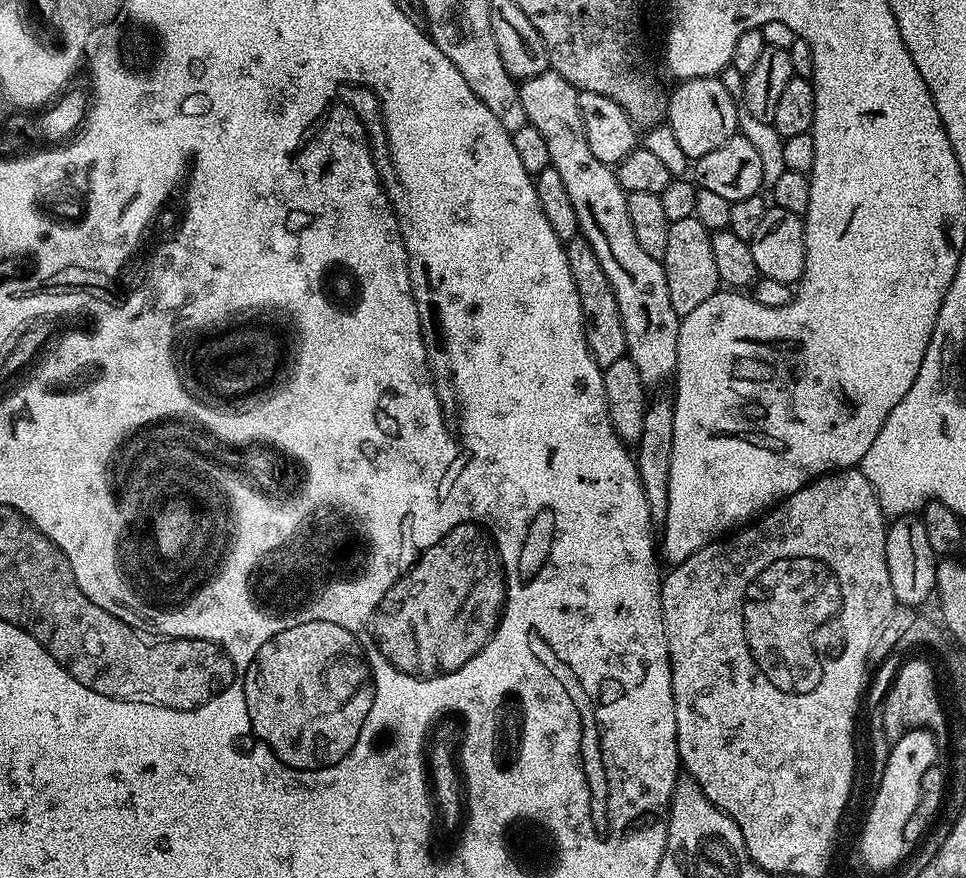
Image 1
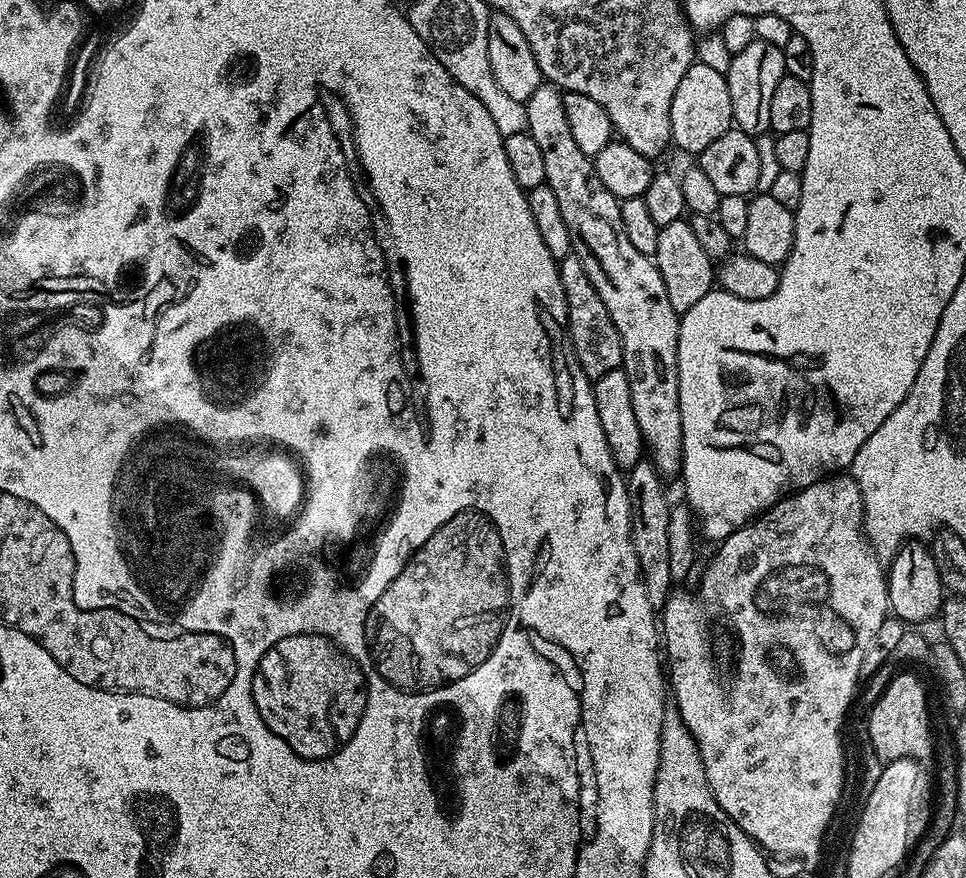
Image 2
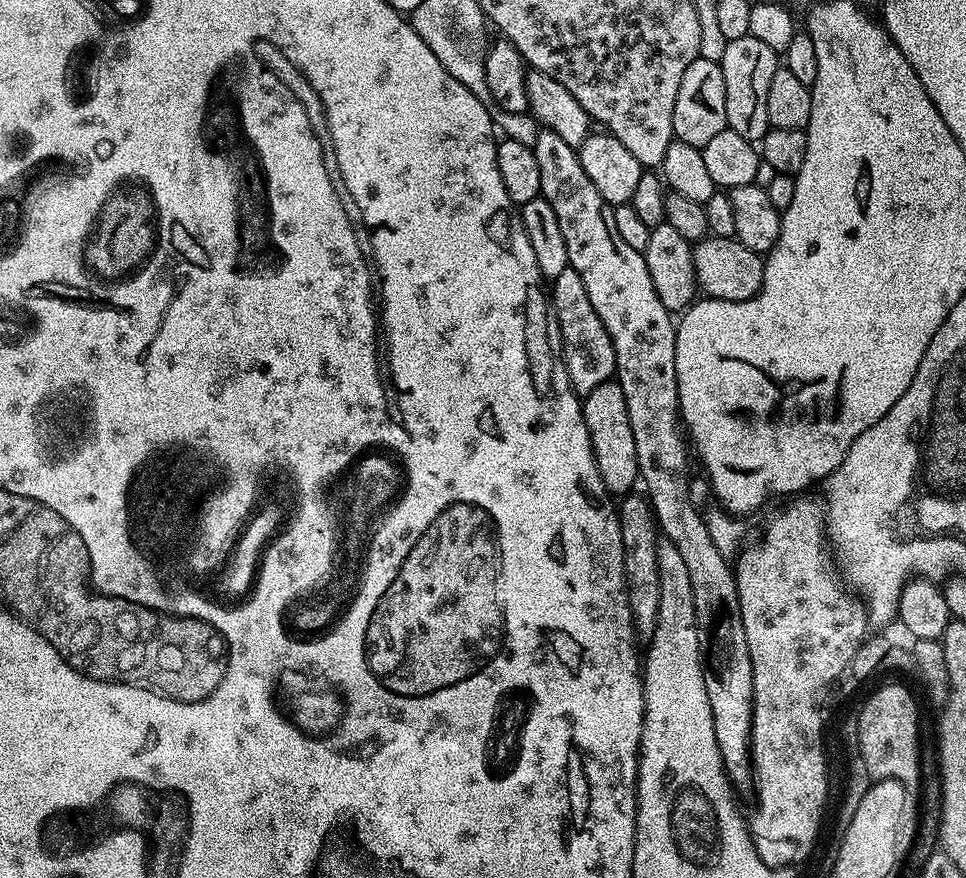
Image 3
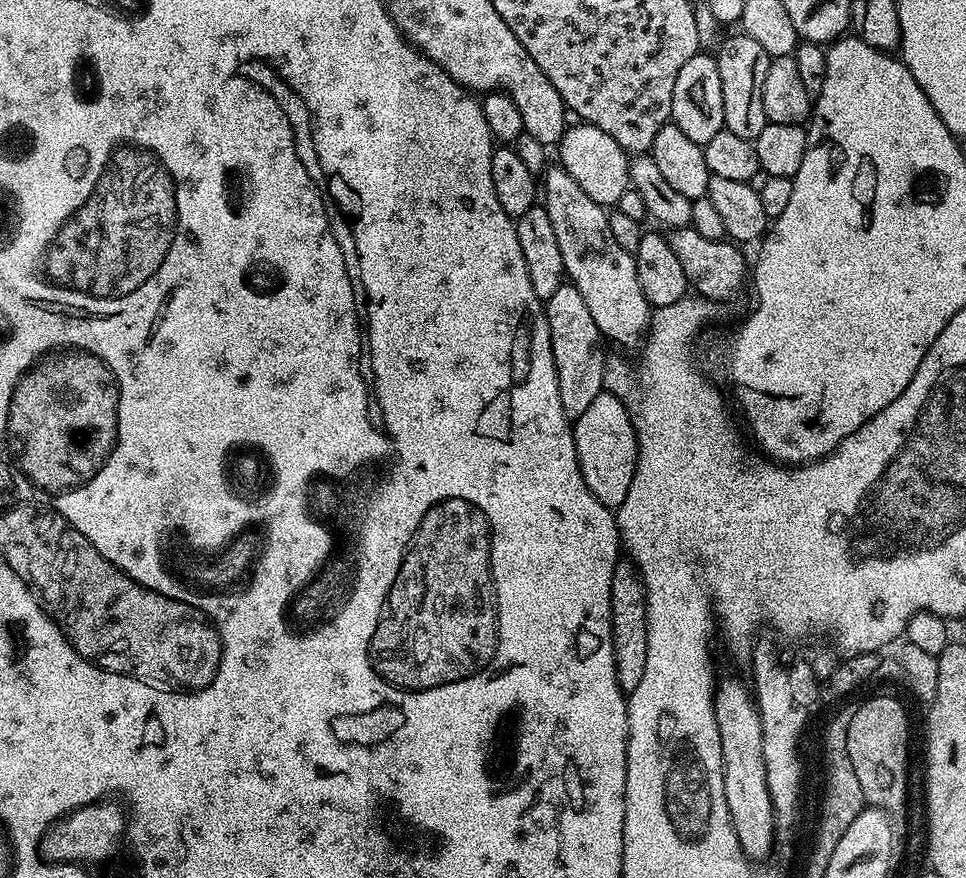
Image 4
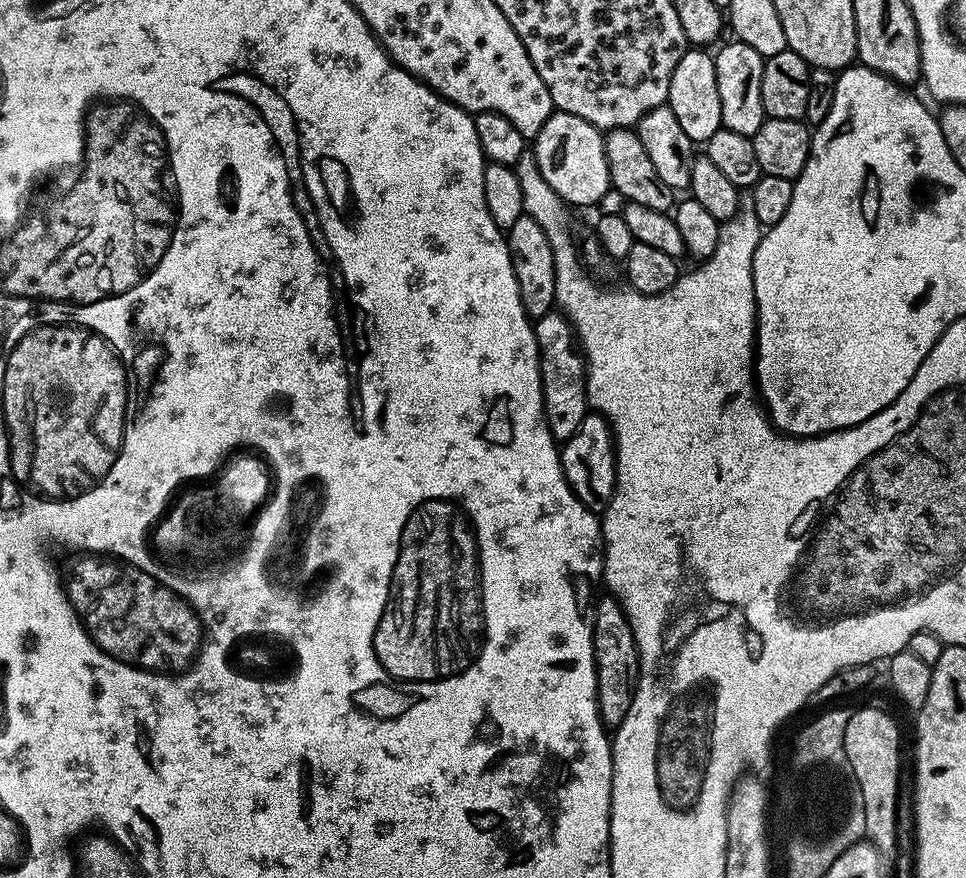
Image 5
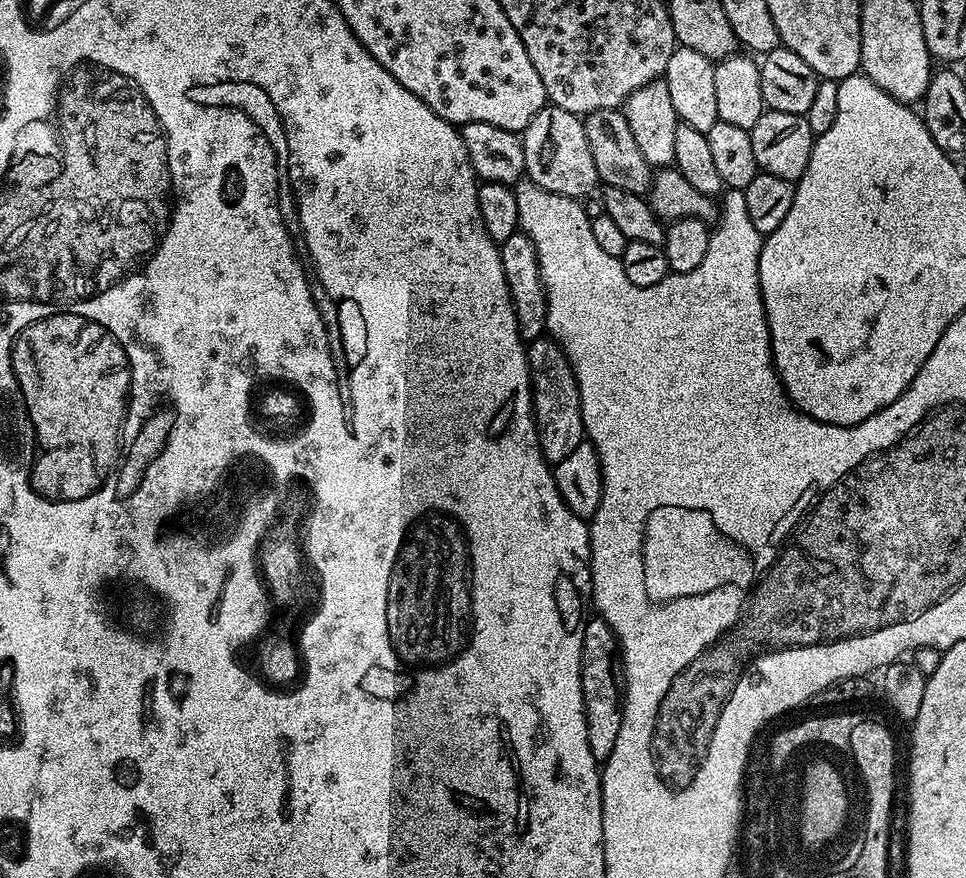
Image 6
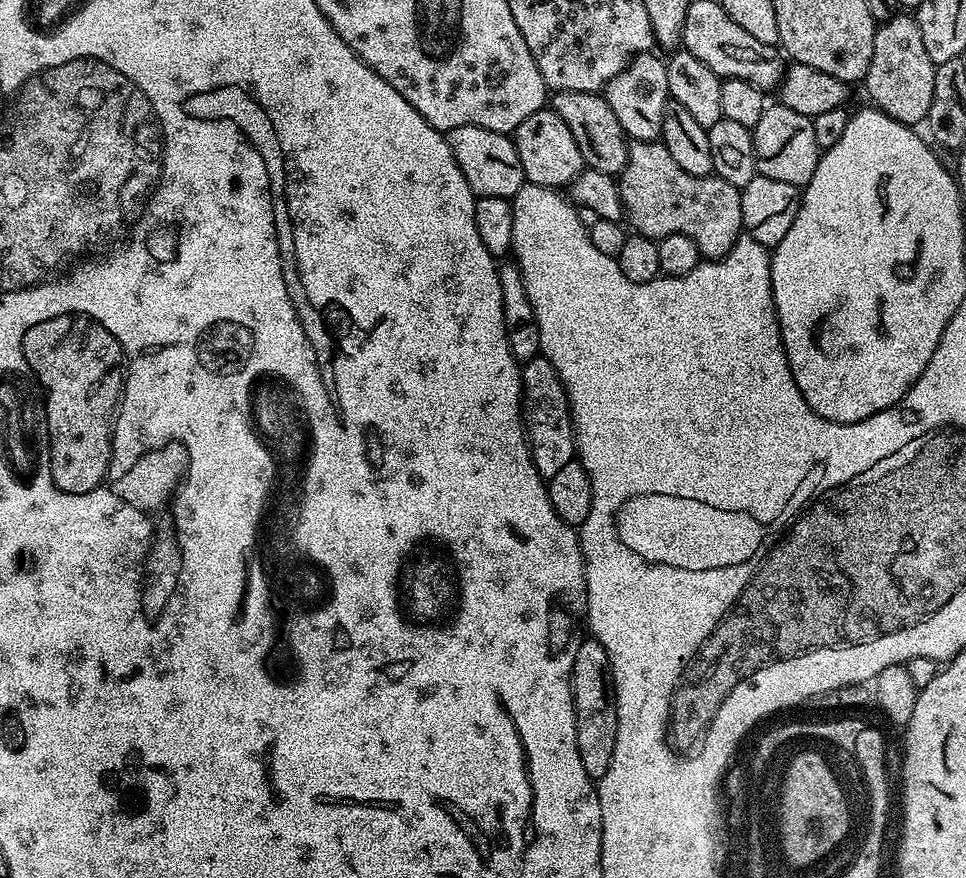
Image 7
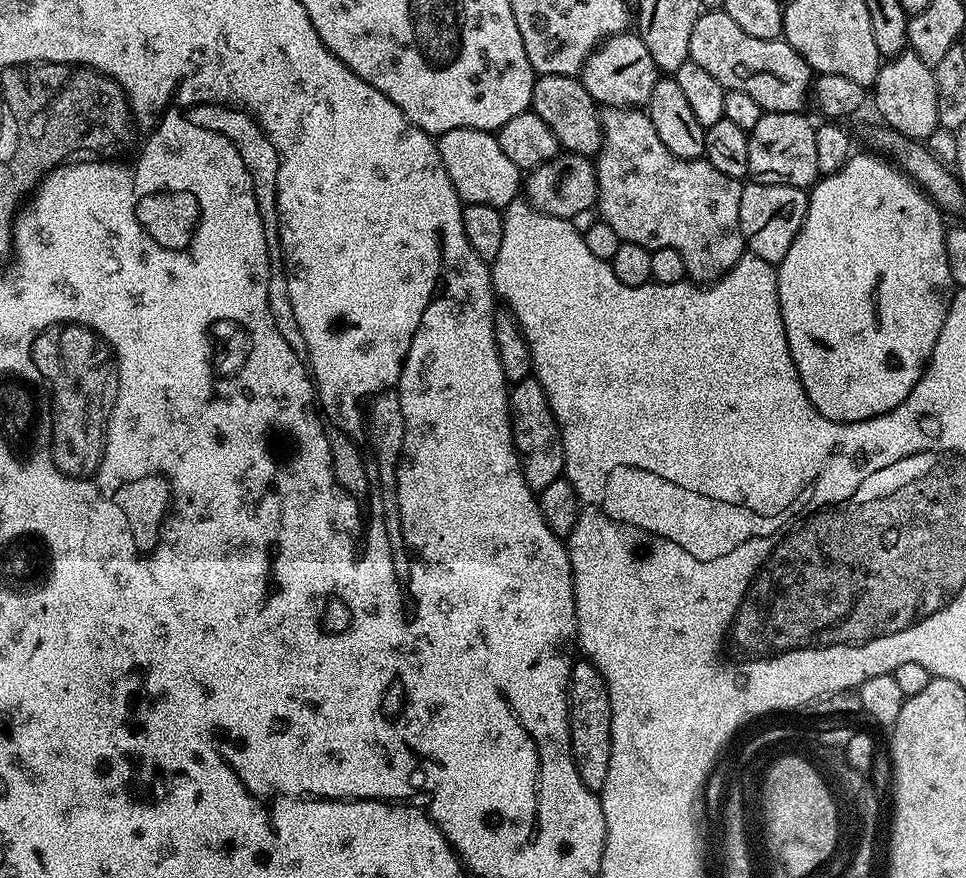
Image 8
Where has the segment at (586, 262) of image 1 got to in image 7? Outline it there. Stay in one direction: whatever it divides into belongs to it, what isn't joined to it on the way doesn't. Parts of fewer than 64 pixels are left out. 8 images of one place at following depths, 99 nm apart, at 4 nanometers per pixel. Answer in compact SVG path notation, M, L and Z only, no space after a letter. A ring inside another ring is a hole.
M538 355L523 361L520 369L520 390L522 393L522 419L524 421L524 435L528 437L528 449L532 452L532 461L542 477L558 474L566 462L576 456L576 435L572 429L572 411L568 408L568 395L550 362L545 356Z

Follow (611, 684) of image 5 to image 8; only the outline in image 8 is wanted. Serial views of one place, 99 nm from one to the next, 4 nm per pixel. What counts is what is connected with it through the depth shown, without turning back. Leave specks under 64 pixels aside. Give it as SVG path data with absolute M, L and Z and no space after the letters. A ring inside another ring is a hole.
M577 659L568 679L568 729L570 750L578 778L591 792L599 794L604 789L606 774L610 774L610 750L612 749L612 715L608 683L600 671L588 660Z

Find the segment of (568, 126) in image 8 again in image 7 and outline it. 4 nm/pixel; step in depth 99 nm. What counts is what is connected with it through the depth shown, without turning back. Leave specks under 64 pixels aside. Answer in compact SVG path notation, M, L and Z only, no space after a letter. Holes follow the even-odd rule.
M576 90L558 92L551 97L550 107L558 114L558 118L562 118L562 122L566 122L566 126L570 126L570 134L574 134L574 142L578 142L578 150L582 150L582 158L587 167L602 170L602 174L610 177L624 171L630 141L603 95Z

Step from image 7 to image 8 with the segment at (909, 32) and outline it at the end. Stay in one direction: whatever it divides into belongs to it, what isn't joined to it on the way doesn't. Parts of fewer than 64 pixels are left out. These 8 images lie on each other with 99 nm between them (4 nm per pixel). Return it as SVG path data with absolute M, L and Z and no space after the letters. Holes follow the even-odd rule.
M911 50L881 63L880 73L874 85L876 112L887 127L910 137L912 140L927 141L927 136L938 128L938 86L933 68L926 66Z

